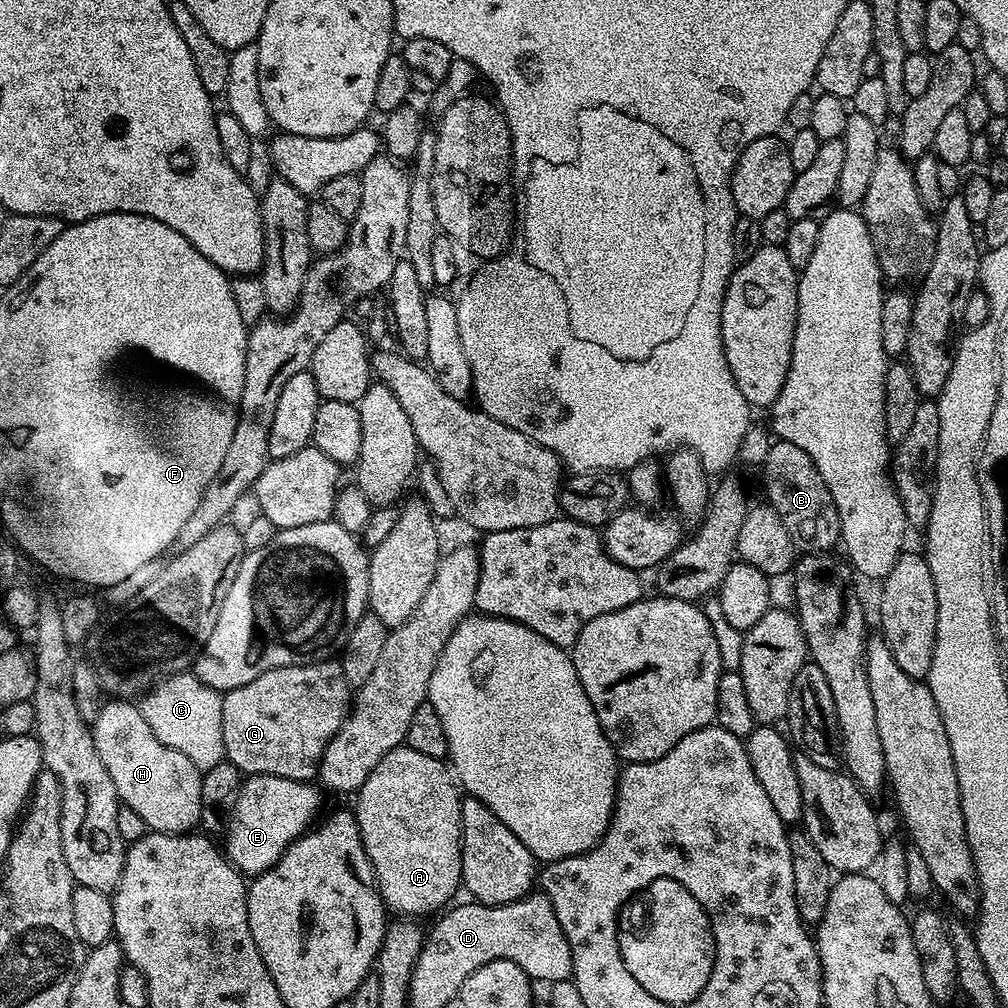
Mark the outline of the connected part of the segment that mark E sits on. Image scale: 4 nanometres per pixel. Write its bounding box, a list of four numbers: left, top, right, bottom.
[226,776,321,878]

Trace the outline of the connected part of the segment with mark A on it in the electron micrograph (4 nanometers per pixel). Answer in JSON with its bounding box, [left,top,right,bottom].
[354,746,462,918]

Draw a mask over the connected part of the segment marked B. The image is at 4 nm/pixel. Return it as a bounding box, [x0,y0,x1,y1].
[762,439,841,554]

